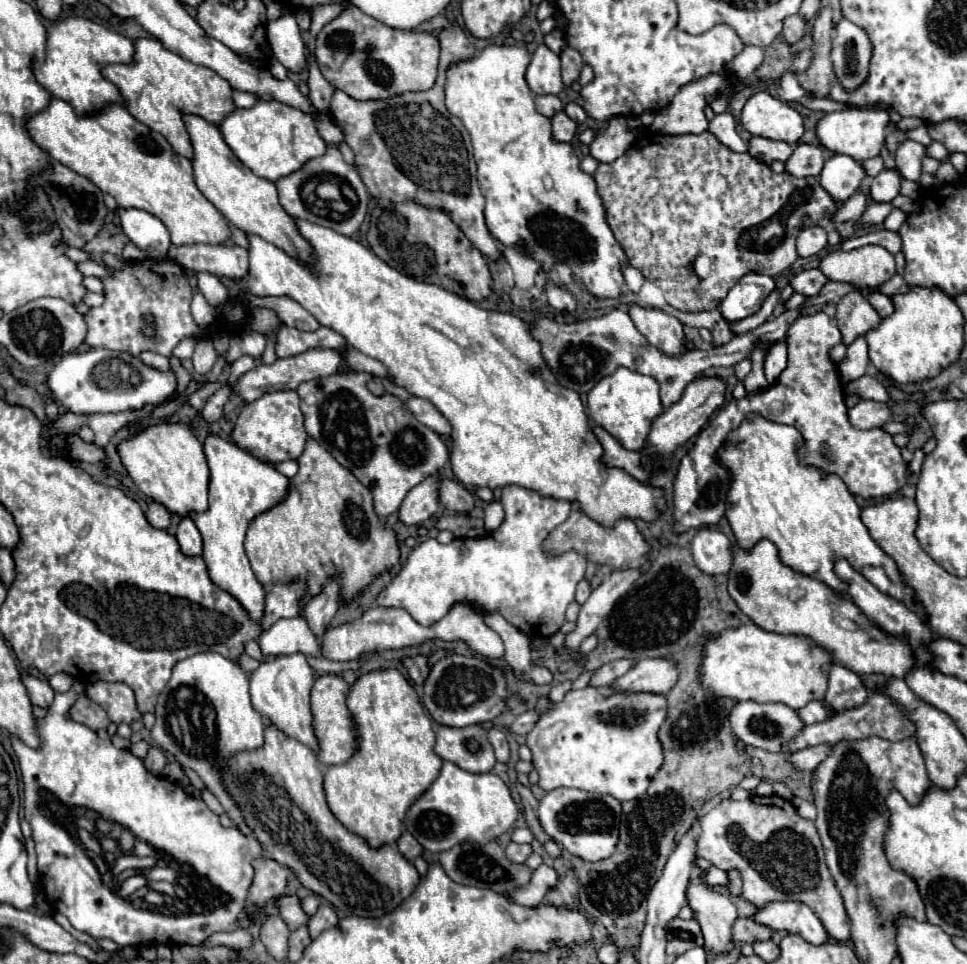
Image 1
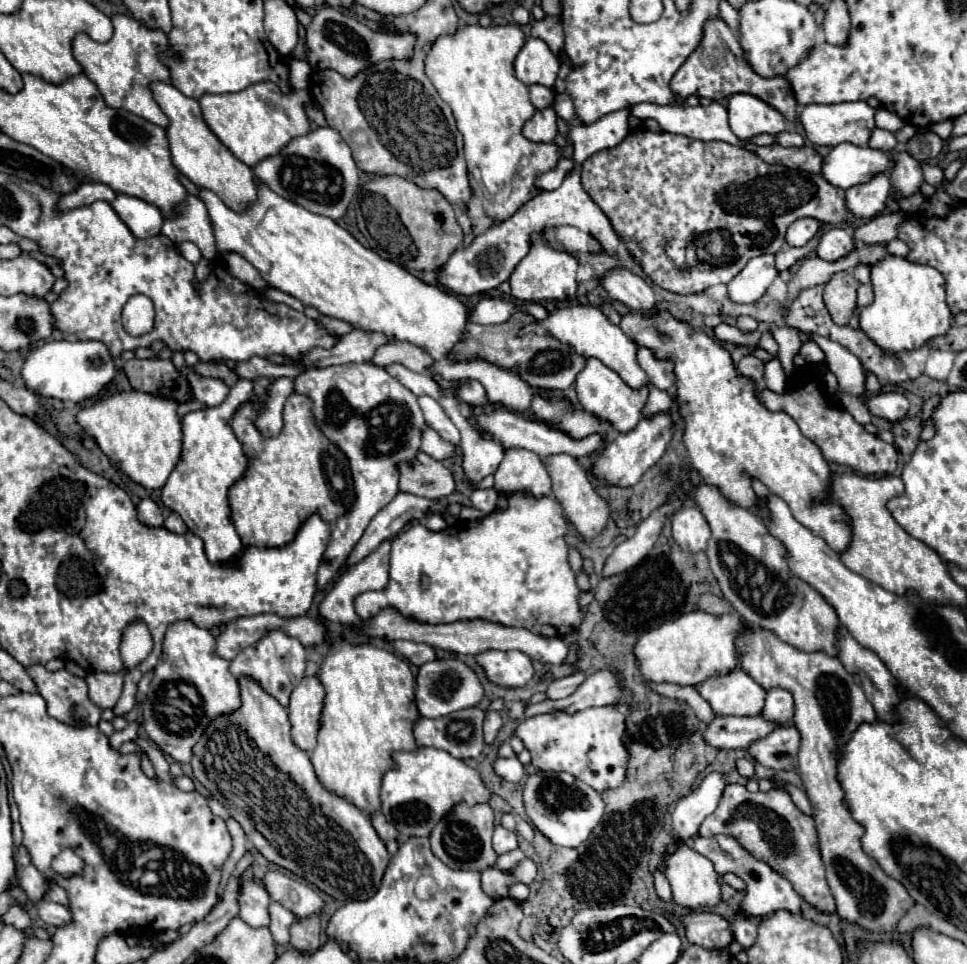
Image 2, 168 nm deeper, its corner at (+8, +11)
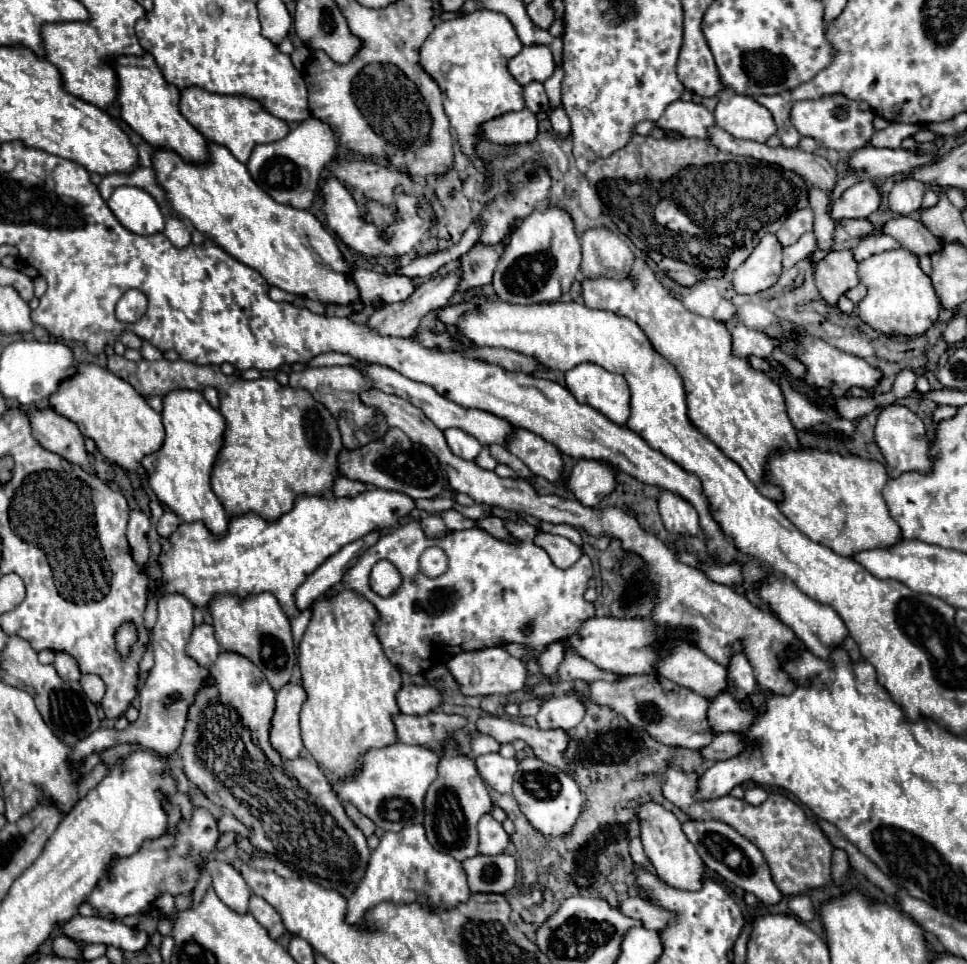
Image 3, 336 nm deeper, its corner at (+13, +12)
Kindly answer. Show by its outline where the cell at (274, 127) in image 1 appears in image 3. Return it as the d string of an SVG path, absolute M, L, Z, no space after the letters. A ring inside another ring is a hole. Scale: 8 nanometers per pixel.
M189 86L181 90L181 102L179 112L185 116L185 120L199 130L209 142L217 142L231 150L231 154L239 162L247 162L249 154L253 152L255 144L267 144L285 138L289 134L289 126L263 110L263 106L257 100L245 98L245 96L221 96L211 94L199 86Z

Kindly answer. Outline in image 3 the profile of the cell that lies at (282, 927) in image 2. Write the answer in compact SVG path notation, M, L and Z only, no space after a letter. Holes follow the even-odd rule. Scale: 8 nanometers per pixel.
M251 896L251 900L249 900L249 912L269 930L269 936L271 938L279 938L283 932L285 932L285 926L283 926L283 920L281 920L281 916L277 914L277 910L271 906L271 904L267 904L263 898L259 898L259 896Z

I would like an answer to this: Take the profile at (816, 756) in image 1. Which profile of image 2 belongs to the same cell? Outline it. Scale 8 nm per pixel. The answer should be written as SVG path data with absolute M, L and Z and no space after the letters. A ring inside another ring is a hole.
M782 727L774 731L774 735L768 735L766 739L760 739L758 743L752 743L748 747L748 753L762 765L780 771L790 769L796 763L796 755L800 751L800 731L796 727Z

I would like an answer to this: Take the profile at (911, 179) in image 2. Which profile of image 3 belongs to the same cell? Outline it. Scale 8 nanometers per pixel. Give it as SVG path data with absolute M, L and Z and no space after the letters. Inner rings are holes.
M899 180L889 192L889 208L899 216L911 216L921 210L925 186L915 180Z

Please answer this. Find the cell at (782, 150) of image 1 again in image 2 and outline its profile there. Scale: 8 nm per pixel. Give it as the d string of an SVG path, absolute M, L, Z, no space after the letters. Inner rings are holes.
M782 131L776 137L776 143L782 145L782 147L802 147L804 145L804 139L800 133L788 133L788 131Z

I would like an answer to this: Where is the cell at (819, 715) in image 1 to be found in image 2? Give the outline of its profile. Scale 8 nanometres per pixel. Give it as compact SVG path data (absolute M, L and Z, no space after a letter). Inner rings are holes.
M770 689L768 697L766 697L766 705L764 705L764 713L762 717L770 719L770 721L792 721L794 717L794 697L790 691L786 689Z

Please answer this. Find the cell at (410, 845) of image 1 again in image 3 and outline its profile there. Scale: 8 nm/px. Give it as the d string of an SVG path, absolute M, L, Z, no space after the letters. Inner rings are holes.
M349 802L345 804L345 812L347 812L347 816L351 818L351 822L369 838L373 832L375 832L375 826L373 826L373 822L369 822L369 818L365 818L355 806L349 806Z

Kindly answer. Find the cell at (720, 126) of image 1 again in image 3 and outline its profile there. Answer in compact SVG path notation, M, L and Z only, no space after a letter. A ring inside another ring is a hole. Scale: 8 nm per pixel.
M683 100L671 102L657 120L659 128L685 138L705 138L713 124L713 114L703 104Z

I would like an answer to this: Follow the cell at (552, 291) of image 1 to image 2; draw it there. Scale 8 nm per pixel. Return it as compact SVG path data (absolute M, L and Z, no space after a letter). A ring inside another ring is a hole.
M544 239L532 241L530 253L518 263L518 267L510 275L512 295L520 301L570 301L576 295L576 269L578 261L574 255L564 251L554 251Z

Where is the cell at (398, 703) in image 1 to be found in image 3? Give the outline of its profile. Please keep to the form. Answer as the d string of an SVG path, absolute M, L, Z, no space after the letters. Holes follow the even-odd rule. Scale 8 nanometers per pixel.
M339 588L337 594L321 596L313 602L311 622L299 644L297 660L303 680L301 686L307 694L307 700L303 702L299 714L303 744L307 752L311 752L311 756L317 760L317 764L325 766L325 770L333 770L333 774L349 774L361 750L369 750L373 746L389 746L389 742L397 740L397 734L393 730L393 714L399 714L395 692L401 688L401 674L383 652L383 646L375 632L375 620L379 620L379 612L371 602L367 602L355 590Z

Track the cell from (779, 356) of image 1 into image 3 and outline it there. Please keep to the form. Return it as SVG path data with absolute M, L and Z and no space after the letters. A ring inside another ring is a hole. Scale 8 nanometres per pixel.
M877 234L877 236L869 236L869 238L863 238L857 248L855 248L855 258L861 262L865 258L869 258L869 254L879 254L879 252L885 252L885 250L893 250L893 248L899 248L901 244L893 238L893 236L887 236L887 234Z

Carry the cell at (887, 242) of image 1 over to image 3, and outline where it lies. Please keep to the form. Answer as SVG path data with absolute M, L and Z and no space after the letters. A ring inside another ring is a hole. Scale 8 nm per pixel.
M897 216L883 226L883 232L899 240L903 248L915 252L917 256L933 256L943 248L943 240L933 236L923 226L923 222L917 222L913 218Z

